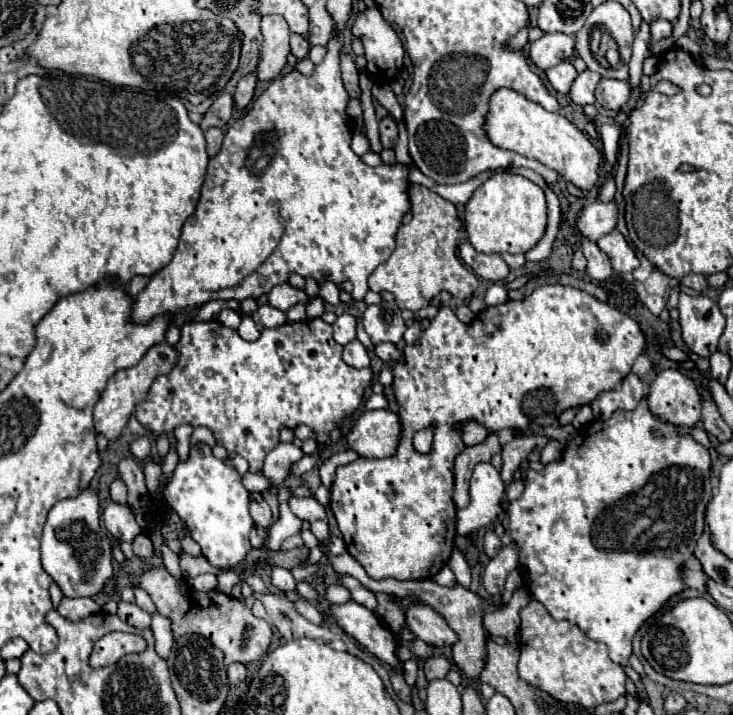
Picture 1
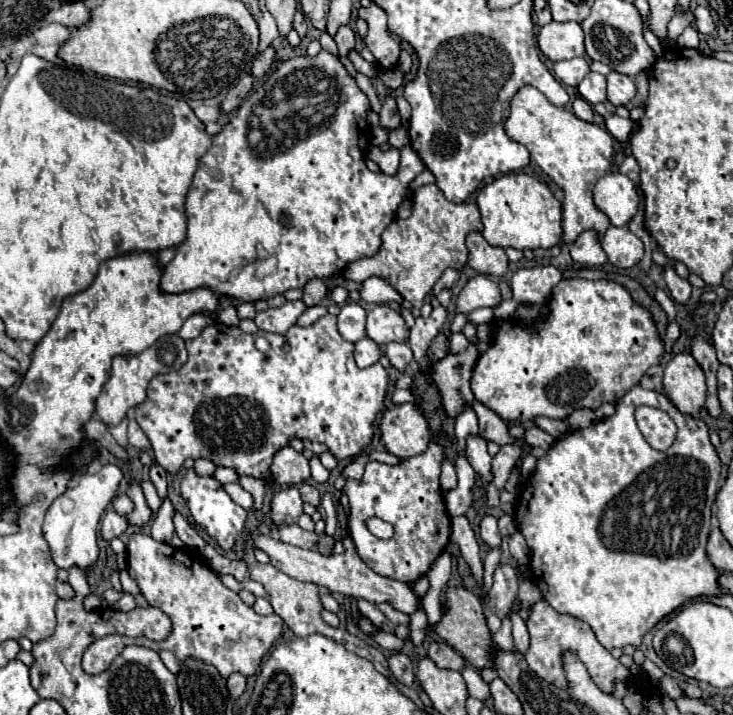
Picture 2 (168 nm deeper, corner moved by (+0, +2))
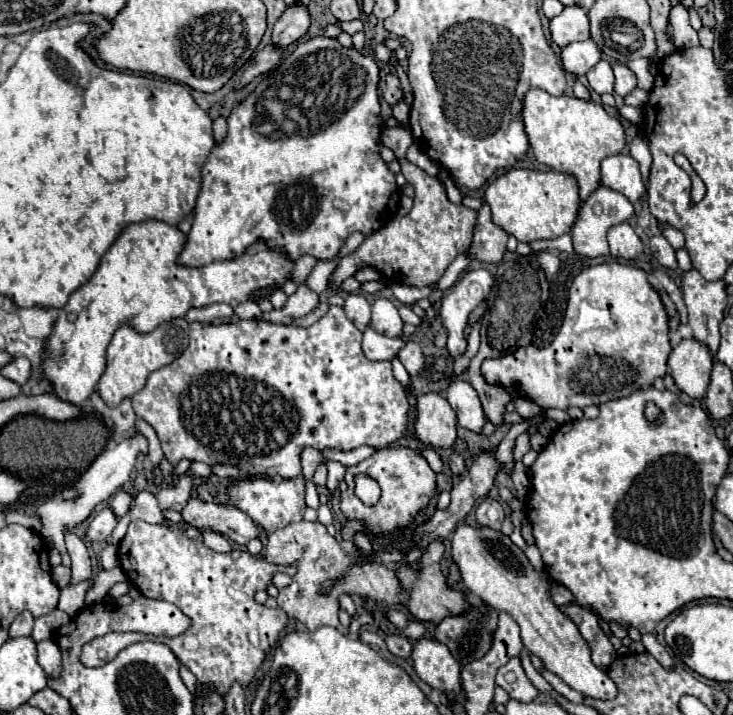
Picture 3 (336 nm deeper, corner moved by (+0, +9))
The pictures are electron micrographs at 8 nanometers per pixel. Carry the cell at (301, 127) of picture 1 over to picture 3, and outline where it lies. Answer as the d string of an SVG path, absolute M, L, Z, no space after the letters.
M316 36L304 44L298 44L292 54L288 54L272 72L268 72L254 92L244 98L228 116L228 136L222 144L216 144L202 168L202 188L196 200L196 216L192 222L192 230L188 232L188 240L184 252L180 254L180 264L186 266L206 266L216 260L230 260L240 256L252 242L264 238L270 248L284 248L292 260L300 258L302 254L312 254L318 260L330 260L338 254L344 246L346 238L352 232L364 232L366 236L380 230L398 210L400 194L394 180L394 174L388 170L388 164L380 156L380 134L384 128L384 120L380 116L380 100L378 100L378 64L374 58L358 52L356 48L344 48L336 38Z

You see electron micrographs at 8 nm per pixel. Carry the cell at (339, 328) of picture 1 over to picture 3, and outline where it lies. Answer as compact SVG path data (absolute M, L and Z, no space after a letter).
M348 294L344 312L358 330L364 330L370 324L370 304L362 294Z

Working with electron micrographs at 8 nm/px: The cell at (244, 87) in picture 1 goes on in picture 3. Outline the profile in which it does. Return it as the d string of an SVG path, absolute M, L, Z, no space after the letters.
M294 2L292 6L288 6L284 10L280 20L276 22L274 32L272 32L272 42L278 48L286 48L292 42L296 42L298 38L302 38L306 34L308 26L310 26L308 8L304 4L300 4L300 2Z

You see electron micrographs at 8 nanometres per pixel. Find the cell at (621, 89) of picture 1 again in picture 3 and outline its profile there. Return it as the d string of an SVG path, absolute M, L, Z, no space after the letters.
M614 64L614 76L616 76L616 86L614 86L616 94L628 96L636 88L636 82L638 82L636 80L636 74L628 66Z

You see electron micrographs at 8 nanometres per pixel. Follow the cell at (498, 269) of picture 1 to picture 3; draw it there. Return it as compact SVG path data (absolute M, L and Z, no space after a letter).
M484 202L478 210L478 218L474 224L474 240L470 246L470 256L482 262L500 262L506 252L508 232L492 222L490 206Z

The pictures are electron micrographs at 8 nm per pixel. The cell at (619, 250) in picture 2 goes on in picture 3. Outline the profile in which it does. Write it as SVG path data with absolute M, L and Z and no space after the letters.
M622 222L608 232L608 244L610 244L610 254L612 258L624 258L632 260L636 254L644 250L638 234L628 222Z

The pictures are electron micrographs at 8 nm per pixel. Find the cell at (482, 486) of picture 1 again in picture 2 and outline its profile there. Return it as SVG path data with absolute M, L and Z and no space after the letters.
M478 435L468 437L468 461L474 467L482 485L492 479L492 457L486 451L486 441Z

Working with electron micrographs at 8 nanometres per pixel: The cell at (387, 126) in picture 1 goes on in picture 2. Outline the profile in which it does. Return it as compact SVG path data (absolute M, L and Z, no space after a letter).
M386 97L386 101L382 103L380 125L382 125L386 131L392 131L392 129L398 129L398 127L400 127L400 115L398 115L394 97Z

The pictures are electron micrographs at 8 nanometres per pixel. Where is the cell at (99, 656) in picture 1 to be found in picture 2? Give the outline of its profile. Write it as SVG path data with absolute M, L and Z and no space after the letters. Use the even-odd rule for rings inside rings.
M134 533L128 543L128 573L138 581L142 595L152 607L168 613L172 619L172 633L164 641L150 641L144 637L124 637L124 635L106 635L94 641L84 657L82 669L90 675L102 673L114 657L126 645L140 645L152 651L168 649L176 655L178 661L186 657L196 657L206 663L212 663L222 677L228 677L234 671L250 677L262 663L262 657L270 651L274 641L282 633L282 619L278 615L258 615L248 607L238 593L230 591L220 583L220 579L210 571L206 563L200 561L198 553L192 549L174 549L166 543L154 541L150 535ZM166 551L182 551L182 563L174 561Z

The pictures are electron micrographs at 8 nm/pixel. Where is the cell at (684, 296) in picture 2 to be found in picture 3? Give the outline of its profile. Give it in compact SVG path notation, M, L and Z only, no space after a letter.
M662 234L650 236L650 250L652 250L652 254L658 258L658 262L664 268L672 268L672 270L678 268L678 262L676 262L676 256L674 256L674 248L668 244L668 240Z

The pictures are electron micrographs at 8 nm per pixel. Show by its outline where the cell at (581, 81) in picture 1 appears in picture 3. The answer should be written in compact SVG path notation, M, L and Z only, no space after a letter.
M600 60L588 74L588 84L598 94L614 94L614 74L608 60Z

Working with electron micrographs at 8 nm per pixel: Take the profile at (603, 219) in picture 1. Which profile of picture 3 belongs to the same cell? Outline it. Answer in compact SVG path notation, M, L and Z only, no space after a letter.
M626 152L608 156L602 162L602 184L616 192L622 192L630 202L636 202L646 192L640 176L640 166Z

